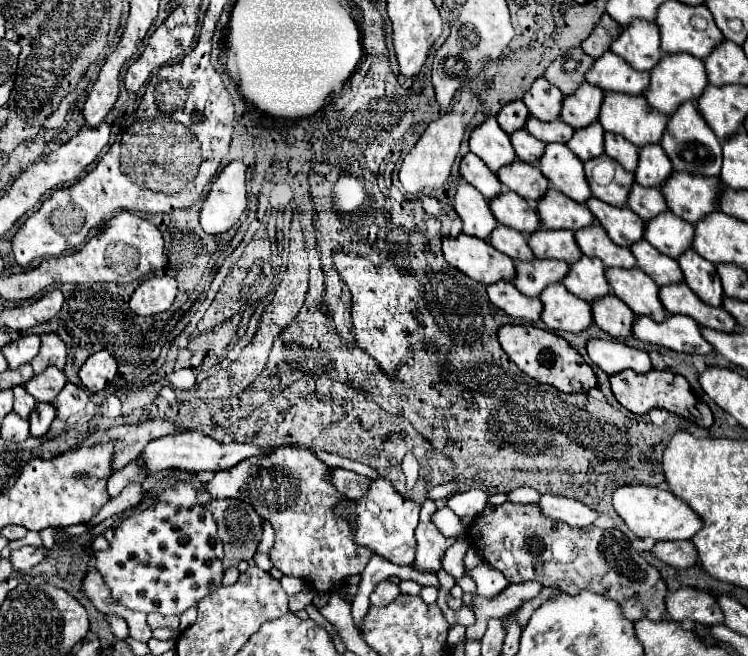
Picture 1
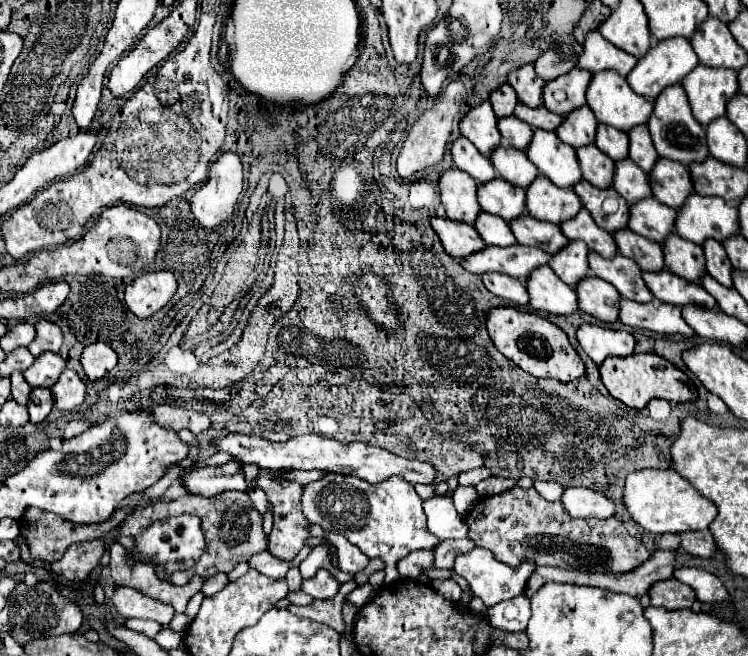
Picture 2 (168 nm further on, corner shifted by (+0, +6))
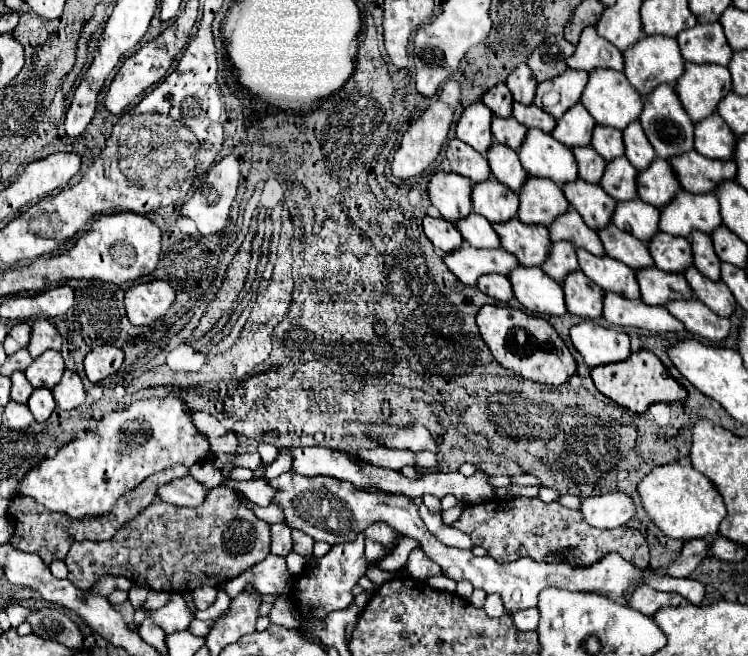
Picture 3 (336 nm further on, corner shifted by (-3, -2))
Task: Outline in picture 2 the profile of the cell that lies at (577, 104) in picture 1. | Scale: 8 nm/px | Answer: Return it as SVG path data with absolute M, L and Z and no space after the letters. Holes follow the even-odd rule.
M573 68L569 74L563 74L551 82L547 82L543 90L543 104L547 110L567 116L569 112L581 108L587 104L587 86L591 82L591 76L587 70Z

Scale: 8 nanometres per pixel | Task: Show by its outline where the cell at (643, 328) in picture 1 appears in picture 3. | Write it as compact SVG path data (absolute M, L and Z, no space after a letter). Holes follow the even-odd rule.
M604 292L602 318L612 326L644 328L650 332L680 332L684 330L664 306L646 306L642 300L628 300L614 292Z

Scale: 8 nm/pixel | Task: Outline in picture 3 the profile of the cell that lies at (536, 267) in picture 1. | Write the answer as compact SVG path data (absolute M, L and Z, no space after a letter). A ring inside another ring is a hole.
M462 244L458 250L444 254L442 258L444 264L456 274L456 278L466 286L474 286L480 276L492 272L508 276L508 272L518 266L518 260L502 248L480 250L468 244Z

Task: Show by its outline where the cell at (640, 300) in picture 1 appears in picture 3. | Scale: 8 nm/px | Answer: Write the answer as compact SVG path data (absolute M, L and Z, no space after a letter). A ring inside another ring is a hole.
M576 248L580 270L602 290L622 294L624 298L640 298L636 274L624 262L612 260L608 256L594 256L582 248Z

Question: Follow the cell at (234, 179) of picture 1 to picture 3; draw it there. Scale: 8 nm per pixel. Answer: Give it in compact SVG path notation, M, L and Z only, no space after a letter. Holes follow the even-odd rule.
M224 156L220 162L216 162L202 176L200 186L190 196L190 200L182 204L180 212L182 212L182 216L186 216L186 218L196 222L196 228L198 228L198 232L202 236L220 232L226 226L228 214L230 214L230 206L232 206L232 202L234 202L234 198L238 194L238 186L240 186L240 166L238 166L238 160L234 156Z

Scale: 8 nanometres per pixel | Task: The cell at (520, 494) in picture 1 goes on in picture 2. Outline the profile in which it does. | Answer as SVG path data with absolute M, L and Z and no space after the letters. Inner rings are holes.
M533 482L533 488L549 502L555 502L561 498L563 486L559 486L557 482Z

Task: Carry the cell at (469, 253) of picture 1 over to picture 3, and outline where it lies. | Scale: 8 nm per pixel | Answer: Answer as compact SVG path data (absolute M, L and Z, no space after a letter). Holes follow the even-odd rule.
M424 216L422 228L424 228L426 238L434 244L434 248L440 248L442 252L452 252L462 244L460 232L454 228L452 222L448 222L444 218Z

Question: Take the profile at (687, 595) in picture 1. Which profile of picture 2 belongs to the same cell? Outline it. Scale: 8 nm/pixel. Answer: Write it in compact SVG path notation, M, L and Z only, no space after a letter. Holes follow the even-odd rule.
M675 578L655 582L655 586L651 586L649 594L651 594L651 606L661 606L665 610L691 608L693 602L697 600L695 590L691 590L691 586L675 580Z

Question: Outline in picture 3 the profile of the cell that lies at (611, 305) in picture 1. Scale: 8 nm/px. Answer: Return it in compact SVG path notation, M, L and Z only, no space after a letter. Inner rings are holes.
M574 270L574 274L568 274L562 282L566 308L570 314L596 320L602 316L602 288L590 282L582 270Z

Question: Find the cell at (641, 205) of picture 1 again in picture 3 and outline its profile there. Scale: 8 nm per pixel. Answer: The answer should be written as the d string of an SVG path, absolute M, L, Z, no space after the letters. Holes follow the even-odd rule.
M624 156L614 158L612 162L606 164L604 176L600 178L600 186L614 200L632 200L632 198L638 198L636 176L638 176L638 170L634 170L634 166L630 166L630 162Z

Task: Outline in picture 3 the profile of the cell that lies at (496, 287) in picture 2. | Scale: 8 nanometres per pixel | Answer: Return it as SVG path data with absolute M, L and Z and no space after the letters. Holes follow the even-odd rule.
M488 274L488 276L482 276L478 278L476 282L478 290L482 290L484 294L488 294L490 298L498 300L498 302L510 302L514 298L512 294L512 284L508 282L506 276L502 274Z

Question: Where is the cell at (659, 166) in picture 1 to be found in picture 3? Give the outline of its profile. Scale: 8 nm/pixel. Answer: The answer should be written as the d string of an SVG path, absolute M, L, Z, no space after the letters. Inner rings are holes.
M632 122L626 126L624 134L624 156L636 170L644 170L650 166L650 162L656 158L654 148L650 146L642 126L638 122Z

